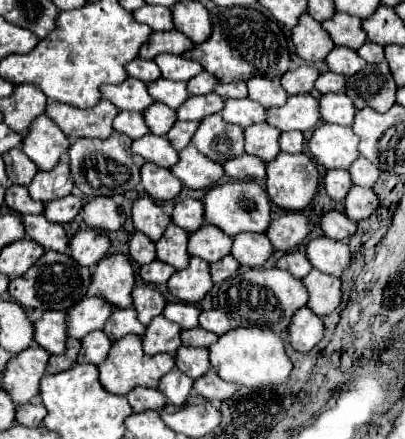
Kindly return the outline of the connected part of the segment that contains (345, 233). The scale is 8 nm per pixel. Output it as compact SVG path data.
M338 210L326 212L320 218L318 226L322 228L322 234L326 238L332 238L332 240L348 240L356 232L356 224L350 222L346 218L346 214L344 212L338 212Z

